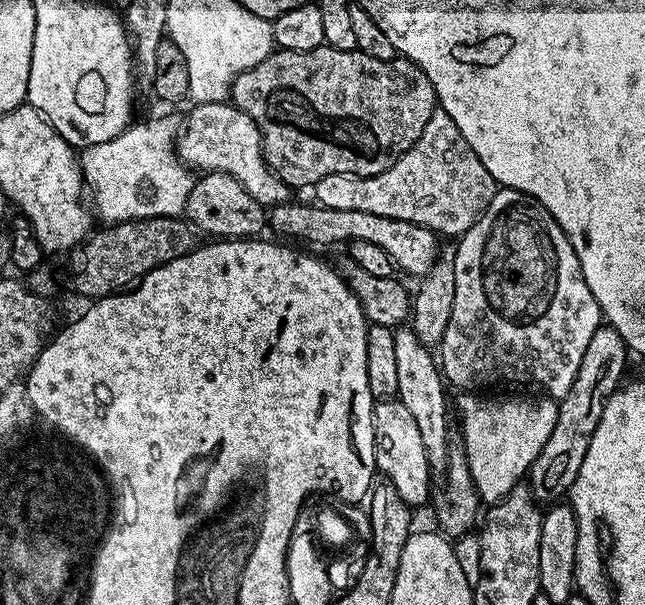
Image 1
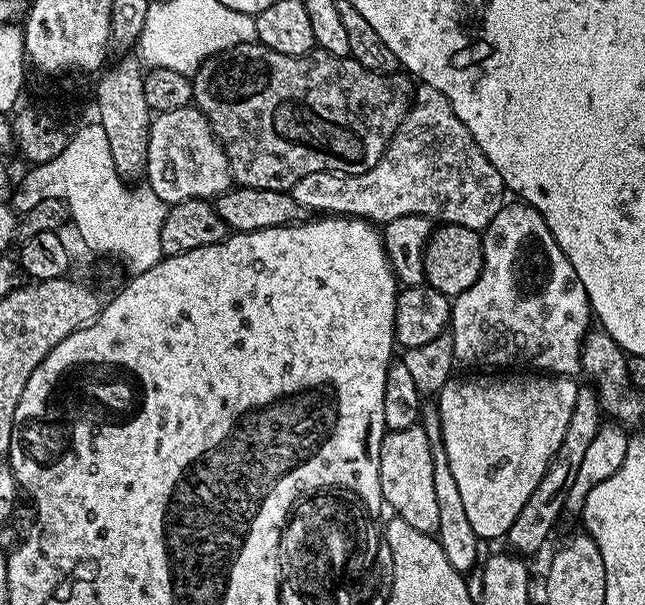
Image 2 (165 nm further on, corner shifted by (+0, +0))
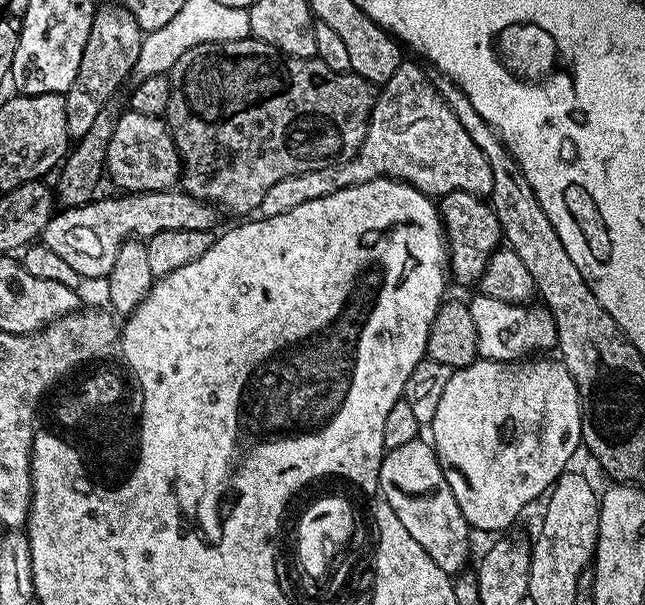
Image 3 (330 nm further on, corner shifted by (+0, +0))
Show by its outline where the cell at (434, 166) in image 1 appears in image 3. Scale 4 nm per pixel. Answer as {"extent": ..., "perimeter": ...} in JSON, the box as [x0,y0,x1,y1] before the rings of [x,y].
{"extent":[258,62,492,217],"perimeter":[[[402,62],[379,89],[366,138],[356,156],[343,164],[329,164],[327,168],[274,182],[274,186],[266,190],[258,212],[261,217],[286,214],[286,210],[294,210],[294,206],[302,206],[302,202],[314,202],[314,198],[384,177],[413,184],[419,192],[433,198],[451,192],[465,192],[481,198],[492,194],[492,175],[486,154],[482,154],[482,150],[474,146],[474,138],[462,130],[462,122],[454,118],[450,106],[446,106],[433,86],[429,73],[408,62]]]}

